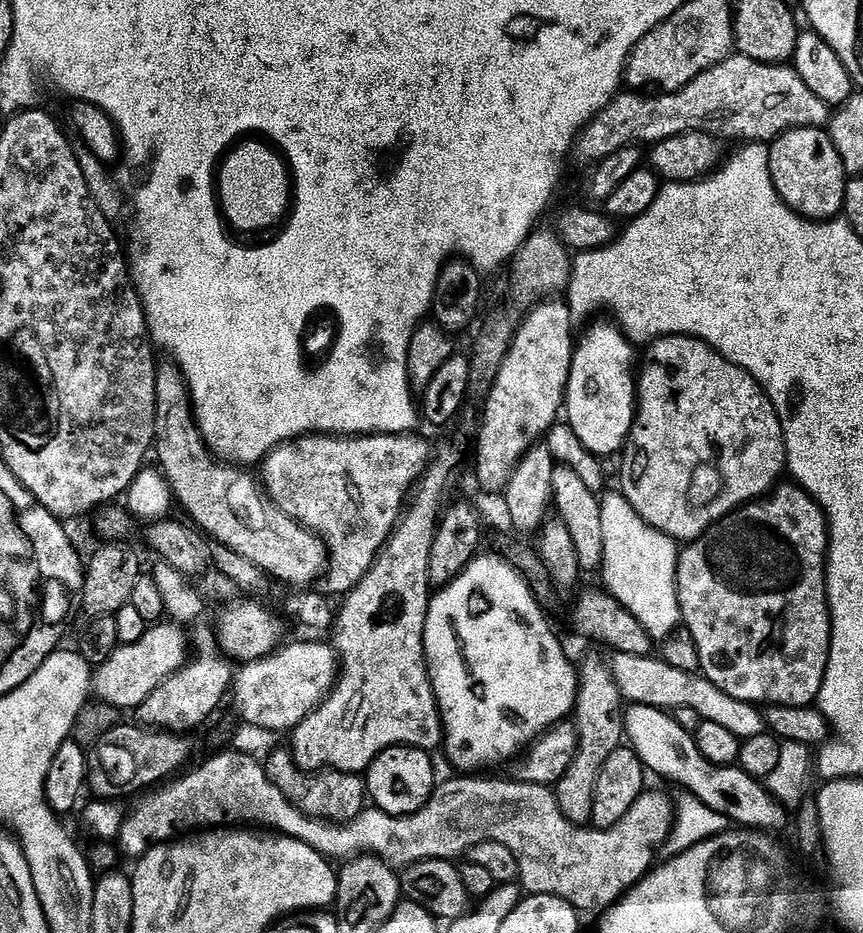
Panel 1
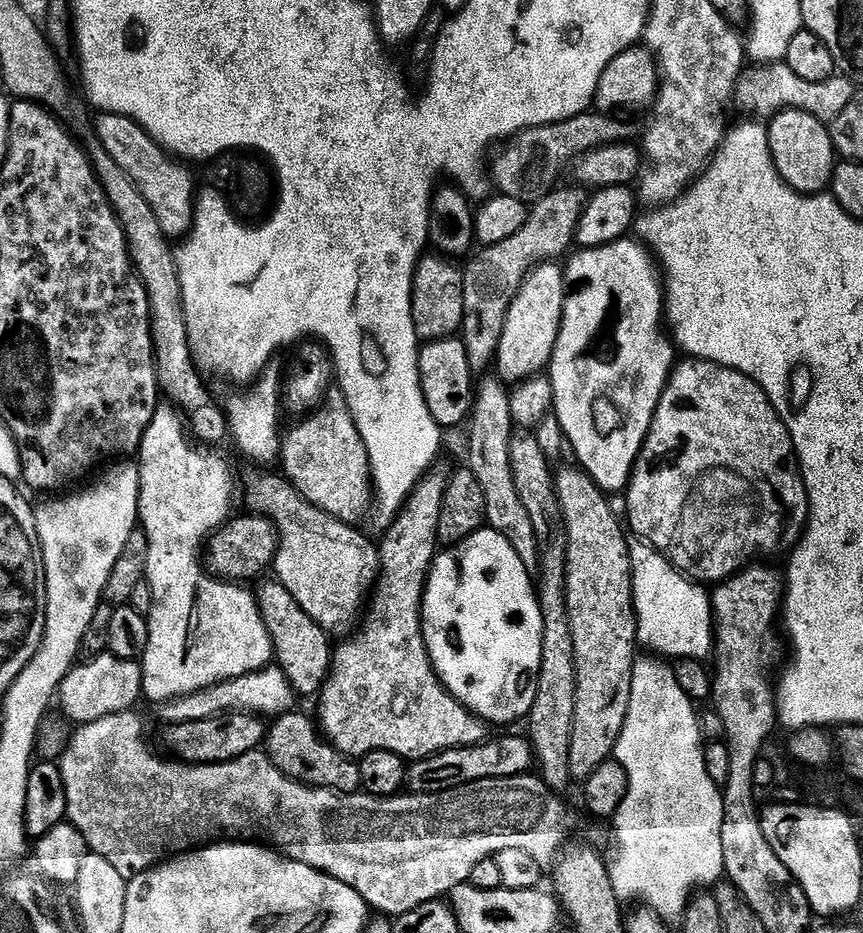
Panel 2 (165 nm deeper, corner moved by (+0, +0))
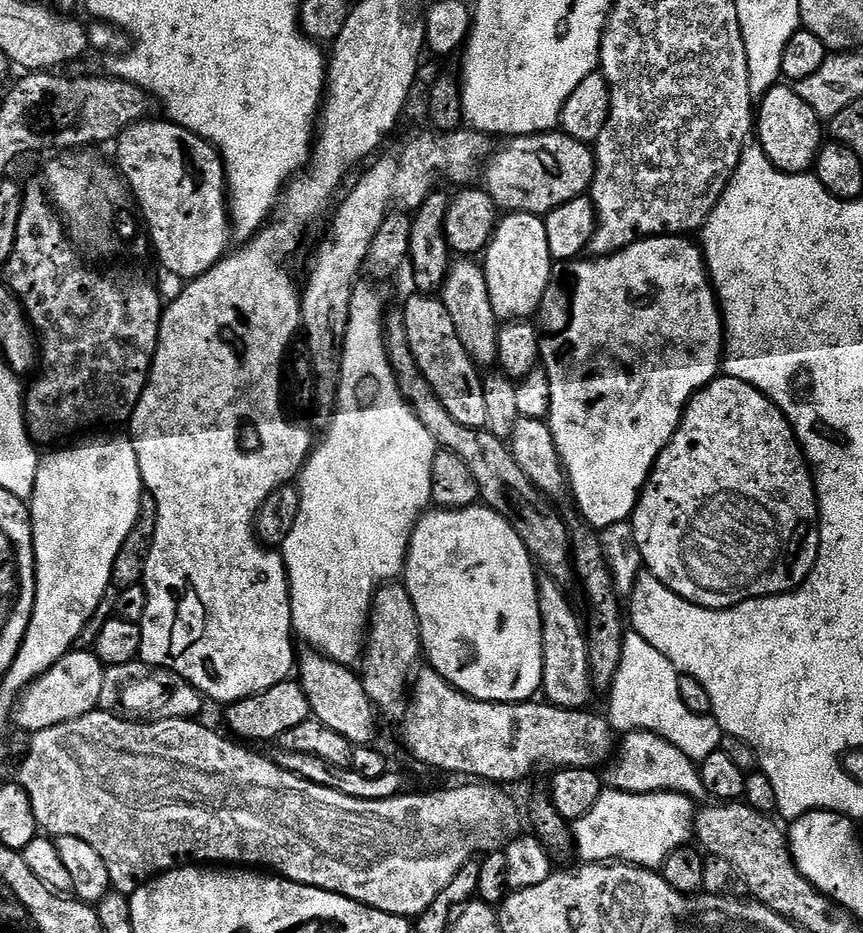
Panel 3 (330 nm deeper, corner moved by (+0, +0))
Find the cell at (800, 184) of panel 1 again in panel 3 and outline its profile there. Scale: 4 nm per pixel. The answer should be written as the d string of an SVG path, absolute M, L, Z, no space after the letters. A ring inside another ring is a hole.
M787 83L777 84L759 101L758 119L754 124L759 147L763 148L772 165L784 172L804 174L815 165L816 156L822 147L820 127L820 117L814 114L814 110L810 110L810 106L806 106L806 102L802 102L795 87Z

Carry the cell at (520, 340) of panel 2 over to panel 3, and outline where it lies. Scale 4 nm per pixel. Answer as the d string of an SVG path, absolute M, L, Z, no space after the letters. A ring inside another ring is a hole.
M529 212L507 213L497 223L496 232L483 253L482 267L490 294L490 306L494 306L497 321L511 322L535 317L544 303L554 271L543 219Z

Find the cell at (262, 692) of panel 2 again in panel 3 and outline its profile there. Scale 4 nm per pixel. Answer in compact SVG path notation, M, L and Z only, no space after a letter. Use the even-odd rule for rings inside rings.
M140 662L135 666L123 664L108 668L106 672L106 692L110 697L120 695L120 704L125 708L127 715L139 718L144 722L158 720L190 720L199 717L199 712L206 705L205 697L197 688L185 682L180 676L162 668L151 668Z

